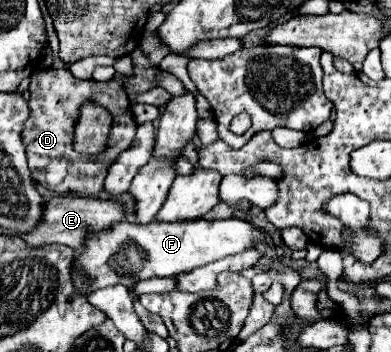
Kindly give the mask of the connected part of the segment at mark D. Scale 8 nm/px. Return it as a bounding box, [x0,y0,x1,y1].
[22,70,137,196]

